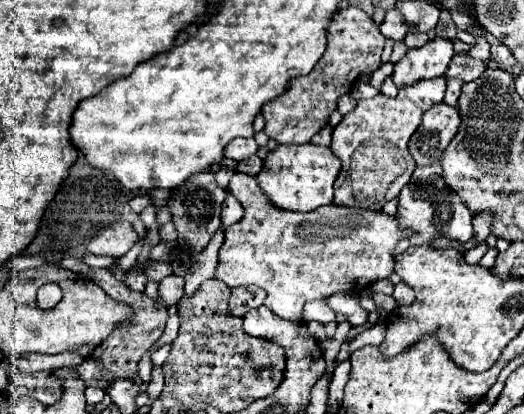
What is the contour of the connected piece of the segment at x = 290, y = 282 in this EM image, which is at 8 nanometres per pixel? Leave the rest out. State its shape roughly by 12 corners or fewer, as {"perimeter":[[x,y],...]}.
{"perimeter":[[253,176],[229,192],[215,278],[261,286],[271,312],[359,292],[393,272],[395,216],[267,202]]}

